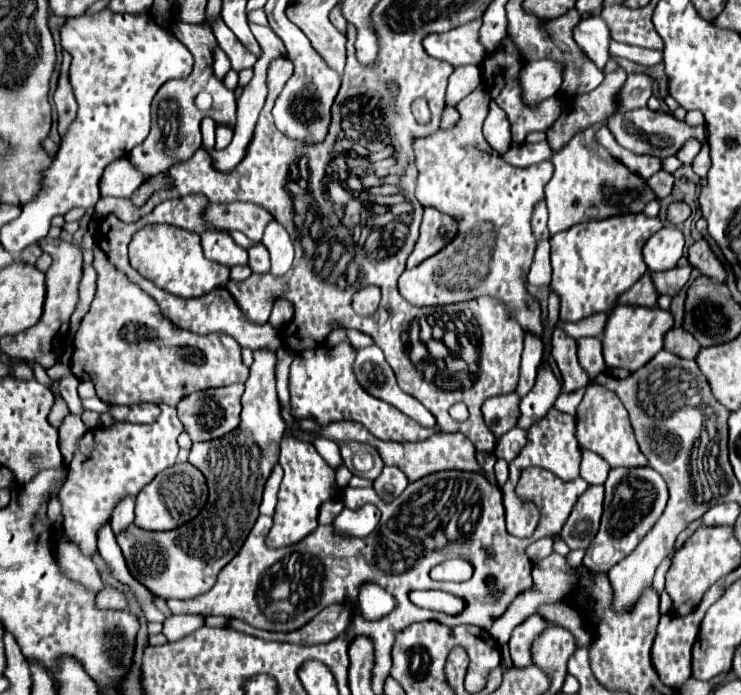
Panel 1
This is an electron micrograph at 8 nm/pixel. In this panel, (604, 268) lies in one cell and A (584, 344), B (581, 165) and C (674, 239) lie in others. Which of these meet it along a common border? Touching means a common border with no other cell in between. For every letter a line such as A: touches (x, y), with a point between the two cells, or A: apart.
A: apart
B: touches (596, 219)
C: touches (643, 246)

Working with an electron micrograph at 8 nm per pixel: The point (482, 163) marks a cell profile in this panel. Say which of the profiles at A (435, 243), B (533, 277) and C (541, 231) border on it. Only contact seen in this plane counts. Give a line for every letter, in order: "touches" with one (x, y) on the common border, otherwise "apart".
A: touches (447, 242)
B: touches (530, 265)
C: touches (531, 218)

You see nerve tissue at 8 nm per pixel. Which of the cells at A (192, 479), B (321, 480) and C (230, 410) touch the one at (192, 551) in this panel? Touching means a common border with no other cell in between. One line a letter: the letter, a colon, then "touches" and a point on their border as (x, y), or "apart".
A: touches (195, 516)
B: touches (279, 448)
C: touches (232, 429)

